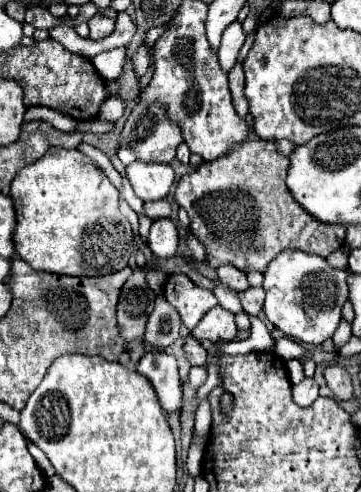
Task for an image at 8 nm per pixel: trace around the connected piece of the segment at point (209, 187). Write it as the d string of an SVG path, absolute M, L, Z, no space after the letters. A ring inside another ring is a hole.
M246 140L226 152L228 156L220 156L218 160L204 162L194 172L182 176L176 188L176 202L184 208L192 222L192 234L202 242L206 250L208 264L218 268L222 264L232 264L242 272L266 272L270 260L284 250L302 250L306 254L316 254L326 258L330 252L344 248L344 230L342 224L322 224L314 220L292 196L286 188L286 172L290 162L286 156L278 152L276 142L270 140Z

